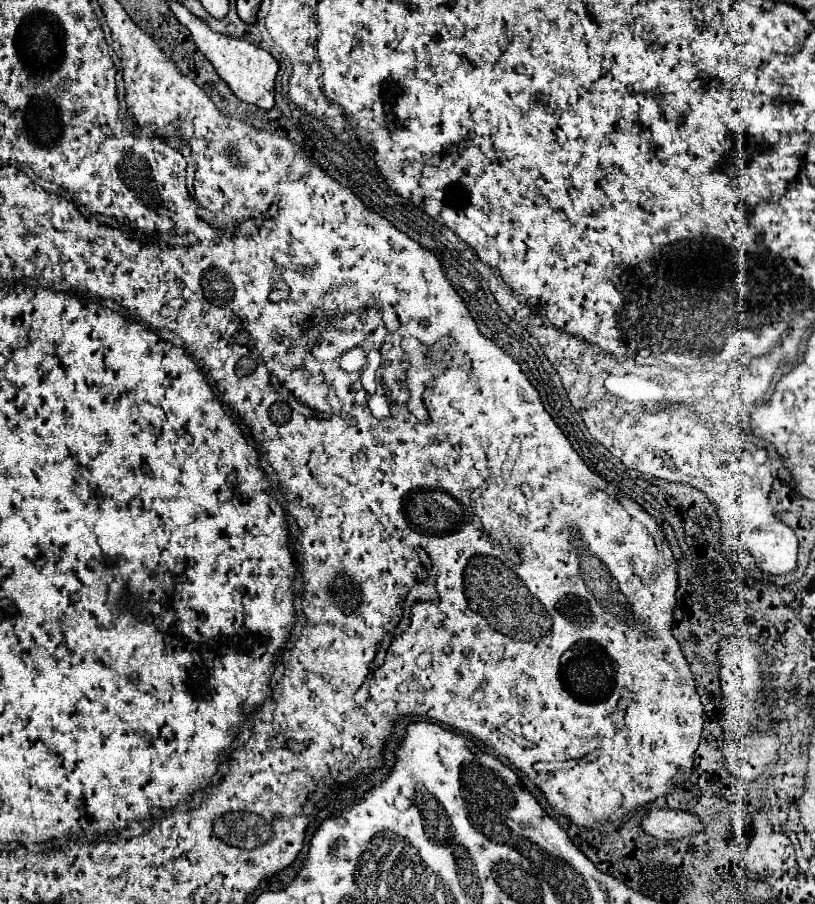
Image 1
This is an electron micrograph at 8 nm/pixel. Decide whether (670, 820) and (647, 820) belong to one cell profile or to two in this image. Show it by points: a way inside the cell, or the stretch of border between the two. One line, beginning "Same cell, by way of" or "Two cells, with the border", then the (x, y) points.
Same cell, by way of (659, 818)

